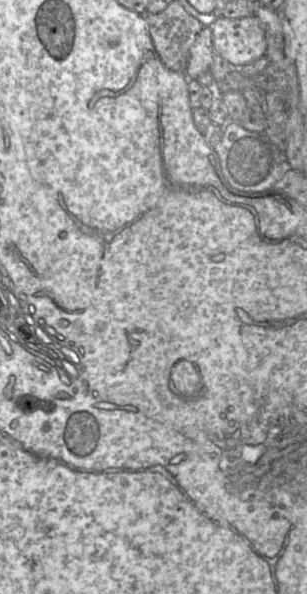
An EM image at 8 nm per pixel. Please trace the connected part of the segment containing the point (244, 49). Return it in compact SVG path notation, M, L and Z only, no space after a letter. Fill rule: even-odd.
M255 16L236 19L219 17L210 29L214 51L236 68L266 54L265 28Z

